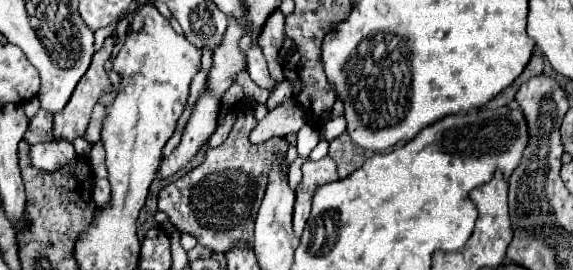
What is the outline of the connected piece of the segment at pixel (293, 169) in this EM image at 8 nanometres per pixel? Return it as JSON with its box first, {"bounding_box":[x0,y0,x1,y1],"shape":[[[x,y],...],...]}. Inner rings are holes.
{"bounding_box":[290,156,305,190],"shape":[[[298,156],[294,163],[290,165],[290,188],[292,188],[292,190],[296,190],[298,182],[300,182],[300,178],[302,178],[301,167],[304,162],[305,159]]]}

